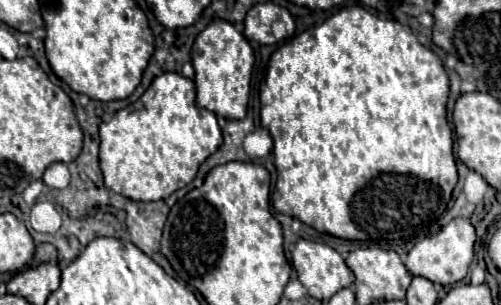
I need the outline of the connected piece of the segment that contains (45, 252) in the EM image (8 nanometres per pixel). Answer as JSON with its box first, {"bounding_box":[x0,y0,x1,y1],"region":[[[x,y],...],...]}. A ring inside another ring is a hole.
{"bounding_box":[34,244,56,264],"region":[[[40,244],[40,246],[36,248],[34,262],[36,262],[36,264],[42,264],[42,262],[56,262],[56,248],[54,248],[52,244]]]}

